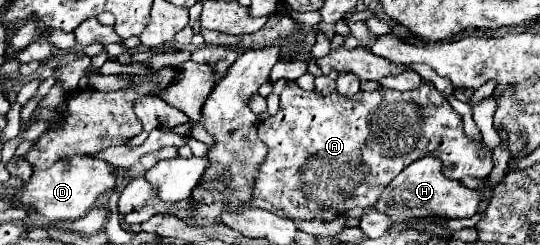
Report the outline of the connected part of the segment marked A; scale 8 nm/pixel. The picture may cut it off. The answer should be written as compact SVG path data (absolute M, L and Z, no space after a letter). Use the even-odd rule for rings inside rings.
M288 82L280 94L280 102L282 106L278 114L264 118L258 124L258 136L268 146L268 154L254 180L252 196L268 200L276 210L282 210L292 218L334 220L342 210L356 206L368 208L404 166L422 156L440 158L444 176L454 180L462 180L464 176L486 178L494 166L492 148L482 140L474 142L464 134L462 116L442 94L438 94L432 82L422 82L420 88L406 92L380 86L374 92L356 92L352 98L338 92L316 96L316 92L306 92L298 84Z

